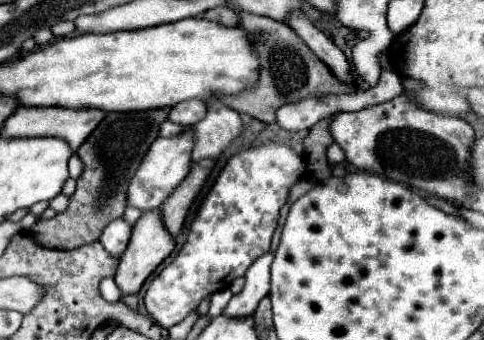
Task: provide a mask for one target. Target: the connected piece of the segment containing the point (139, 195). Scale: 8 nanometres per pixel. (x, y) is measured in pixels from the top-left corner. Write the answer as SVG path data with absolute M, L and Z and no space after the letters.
M192 131L182 133L180 137L158 137L148 153L144 155L138 171L134 173L134 177L130 179L128 185L128 205L142 209L142 211L152 211L158 209L162 205L162 201L170 195L170 191L188 175L192 159L190 159L190 151L192 151Z

